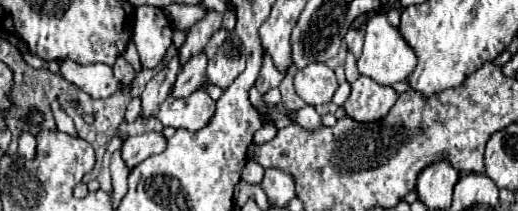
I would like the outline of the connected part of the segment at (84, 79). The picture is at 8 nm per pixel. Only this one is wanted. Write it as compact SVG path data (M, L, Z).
M71 59L61 61L61 75L77 85L79 89L87 91L93 99L109 97L121 89L119 81L115 81L113 71L109 65L95 63L95 65L79 65Z

